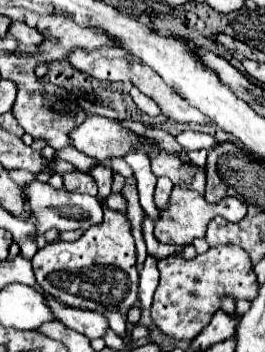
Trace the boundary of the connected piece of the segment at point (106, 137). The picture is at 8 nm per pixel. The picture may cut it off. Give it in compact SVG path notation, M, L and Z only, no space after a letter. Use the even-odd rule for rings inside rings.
M100 115L88 116L78 129L70 133L70 139L78 151L103 163L114 157L124 157L128 151L136 151L140 147L144 147L148 155L166 153L156 139L144 139L140 145L142 135Z

